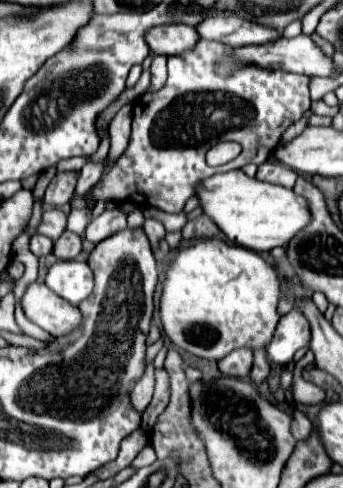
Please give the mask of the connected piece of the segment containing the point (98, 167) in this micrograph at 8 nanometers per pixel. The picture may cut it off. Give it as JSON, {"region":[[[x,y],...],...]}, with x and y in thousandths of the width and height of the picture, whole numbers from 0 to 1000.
{"region":[[[294,328],[294,332],[277,332],[277,336],[259,336],[259,340],[242,340],[236,344],[236,361],[230,361],[230,373],[224,373],[224,385],[219,385],[219,398],[213,398],[213,414],[207,414],[207,426],[242,426],[242,402],[248,393],[289,373],[289,365],[300,361],[300,344],[312,344],[318,328]]]}

